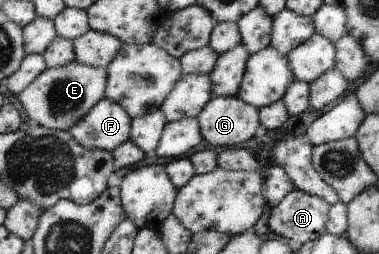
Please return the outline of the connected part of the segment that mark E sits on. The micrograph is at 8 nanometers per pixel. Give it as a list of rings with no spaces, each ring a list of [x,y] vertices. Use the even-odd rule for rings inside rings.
[[[76,60],[72,64],[49,67],[34,84],[20,96],[22,106],[32,122],[52,130],[71,131],[76,128],[108,96],[108,70]]]

